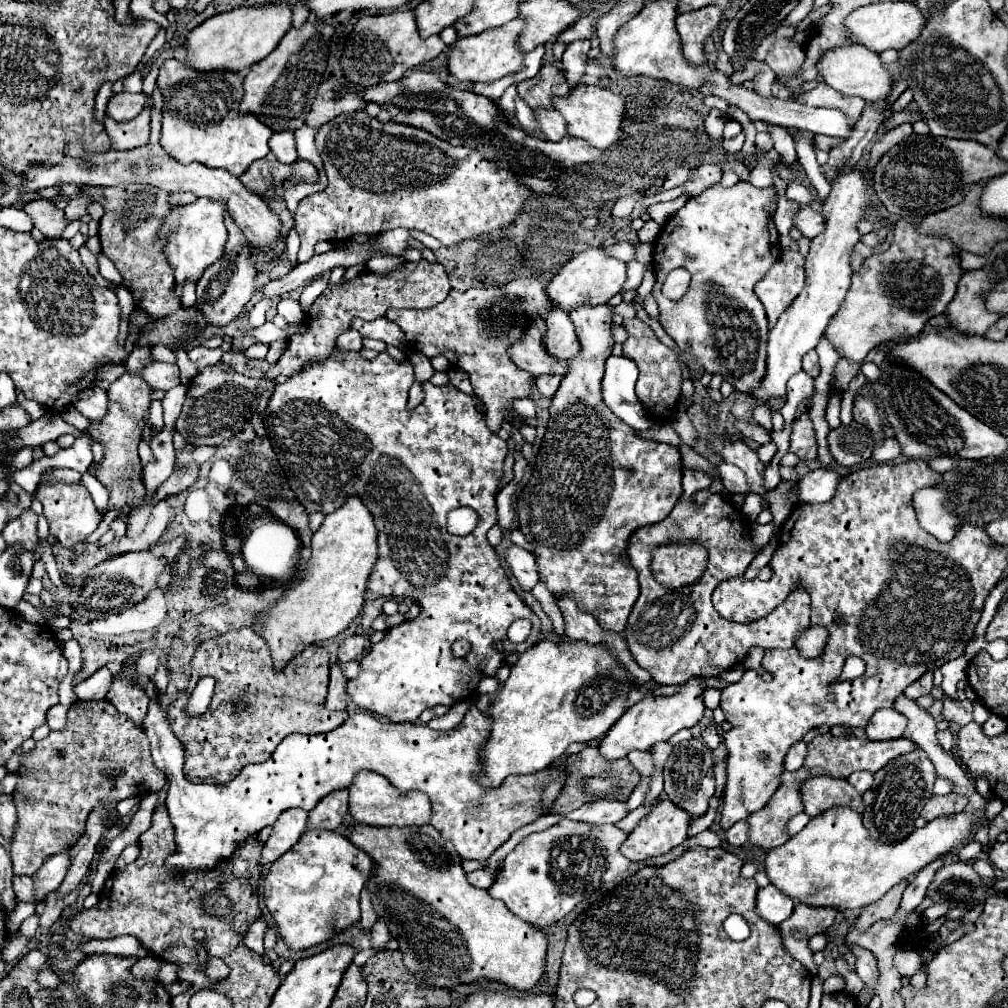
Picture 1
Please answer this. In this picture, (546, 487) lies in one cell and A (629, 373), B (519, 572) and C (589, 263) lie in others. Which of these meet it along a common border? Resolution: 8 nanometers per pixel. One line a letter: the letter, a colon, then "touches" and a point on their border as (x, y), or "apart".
A: touches (607, 405)
B: touches (536, 567)
C: touches (588, 305)

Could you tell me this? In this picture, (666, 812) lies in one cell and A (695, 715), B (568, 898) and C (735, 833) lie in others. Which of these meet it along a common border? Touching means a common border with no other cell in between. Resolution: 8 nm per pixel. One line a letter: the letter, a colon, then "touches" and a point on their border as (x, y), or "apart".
A: apart
B: touches (623, 854)
C: apart

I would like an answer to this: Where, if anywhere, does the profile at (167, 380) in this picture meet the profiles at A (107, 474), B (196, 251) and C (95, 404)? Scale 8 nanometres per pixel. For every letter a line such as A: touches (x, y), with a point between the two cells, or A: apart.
A: touches (144, 378)
B: apart
C: apart

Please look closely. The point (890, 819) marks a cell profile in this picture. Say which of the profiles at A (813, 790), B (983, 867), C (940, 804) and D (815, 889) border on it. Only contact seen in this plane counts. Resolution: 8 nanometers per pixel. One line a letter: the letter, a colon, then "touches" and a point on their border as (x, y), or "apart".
A: touches (862, 803)
B: apart
C: touches (924, 804)
D: touches (879, 841)

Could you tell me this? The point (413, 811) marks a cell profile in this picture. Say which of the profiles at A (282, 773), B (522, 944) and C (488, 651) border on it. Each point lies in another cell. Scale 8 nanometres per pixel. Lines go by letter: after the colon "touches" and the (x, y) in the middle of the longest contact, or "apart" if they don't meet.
A: touches (396, 787)
B: touches (391, 826)
C: apart

